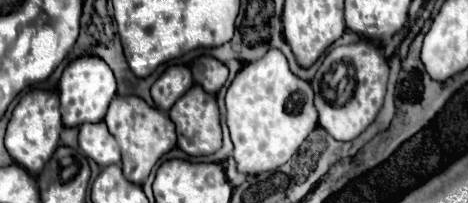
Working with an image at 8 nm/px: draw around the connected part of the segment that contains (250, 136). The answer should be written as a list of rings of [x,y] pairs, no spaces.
[[[268,50],[264,58],[244,64],[230,84],[226,94],[226,124],[234,142],[238,172],[262,174],[276,170],[296,154],[300,144],[318,126],[312,86],[290,72],[288,60],[280,50]]]

